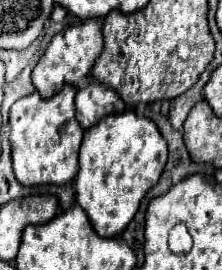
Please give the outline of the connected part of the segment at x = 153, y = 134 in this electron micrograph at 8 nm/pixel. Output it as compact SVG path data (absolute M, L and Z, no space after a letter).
M122 112L102 118L92 128L84 130L80 146L80 172L74 180L76 200L88 214L96 234L114 238L122 234L128 222L138 212L144 194L158 182L168 158L166 140L156 124L140 118L134 112Z

